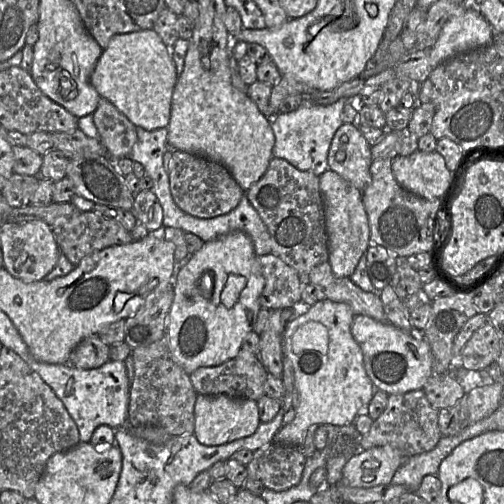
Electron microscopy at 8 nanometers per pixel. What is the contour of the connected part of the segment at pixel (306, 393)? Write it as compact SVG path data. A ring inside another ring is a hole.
M325 298L310 306L304 313L296 314L288 322L284 331L284 355L291 361L294 372L296 416L292 422L283 425L277 431L273 443L301 446L311 426L345 426L354 423L359 414L366 413L366 407L376 388L365 371L361 349L351 332L354 316L348 304Z

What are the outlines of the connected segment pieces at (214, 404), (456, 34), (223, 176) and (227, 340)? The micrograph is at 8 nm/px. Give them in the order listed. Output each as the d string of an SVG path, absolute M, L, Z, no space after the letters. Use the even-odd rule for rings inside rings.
M198 395L193 435L206 446L219 446L254 434L261 421L257 401L227 395Z
M468 8L462 15L450 18L430 48L431 59L441 64L457 55L486 47L493 41L493 29L476 9Z
M170 147L164 155L164 167L174 202L194 217L214 218L227 214L239 204L245 193L226 167L201 155Z
M241 231L205 242L200 250L178 263L181 267L174 280L174 299L167 318L165 338L173 358L187 374L191 374L200 367L218 366L238 355L245 337L253 330L261 308L259 299L265 278L251 238ZM204 274L212 276L211 293L202 290Z

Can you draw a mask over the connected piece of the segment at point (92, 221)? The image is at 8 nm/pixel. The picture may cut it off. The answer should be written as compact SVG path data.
M94 211L79 212L68 222L52 228L60 252L75 266L86 256L108 247L133 242L129 231L117 221L108 219Z

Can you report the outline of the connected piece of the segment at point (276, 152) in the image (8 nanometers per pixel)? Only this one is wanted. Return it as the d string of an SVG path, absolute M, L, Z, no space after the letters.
M360 95L340 99L329 105L319 105L304 98L301 106L295 111L279 113L271 119L271 128L275 136L272 157L281 158L295 168L309 171L317 176L328 167L328 152L337 129L344 123L341 114L345 104L351 104L358 111L362 106Z

